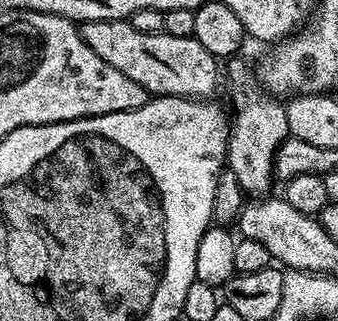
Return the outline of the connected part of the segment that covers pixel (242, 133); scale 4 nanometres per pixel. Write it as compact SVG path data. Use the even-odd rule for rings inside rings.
M243 56L226 59L225 78L231 81L231 102L235 105L235 114L233 110L229 118L226 169L233 172L244 195L270 195L271 182L276 181L275 153L289 137L286 105L278 97L264 91L257 81L257 70Z

